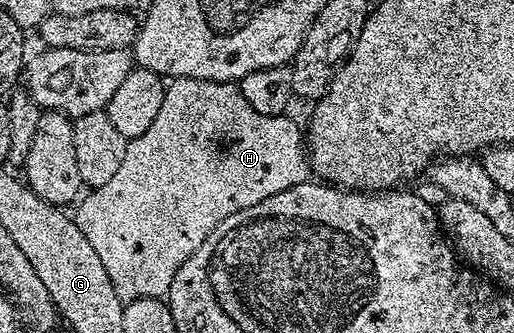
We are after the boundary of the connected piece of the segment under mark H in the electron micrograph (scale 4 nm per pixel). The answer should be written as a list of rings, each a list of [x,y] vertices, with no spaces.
[[[174,79],[167,86],[164,101],[160,101],[156,121],[148,125],[148,133],[140,133],[140,137],[127,142],[120,170],[102,188],[81,196],[76,222],[80,233],[84,233],[92,249],[96,249],[123,304],[137,299],[157,299],[169,296],[180,265],[204,245],[208,233],[212,233],[224,217],[260,205],[264,197],[284,193],[284,189],[292,189],[292,185],[307,182],[311,175],[303,128],[298,128],[290,117],[256,113],[256,109],[244,101],[238,83]]]

